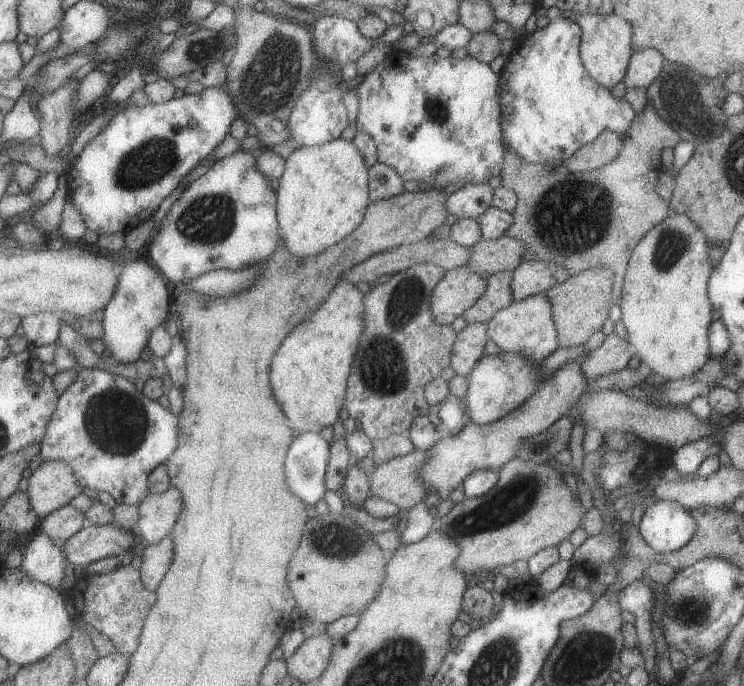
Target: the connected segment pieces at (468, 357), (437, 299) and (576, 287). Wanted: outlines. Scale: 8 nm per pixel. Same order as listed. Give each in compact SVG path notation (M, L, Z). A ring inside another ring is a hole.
M470 323L457 333L452 349L451 367L457 375L468 377L478 361L485 355L488 342L487 323Z
M468 266L450 269L433 290L434 320L451 325L482 298L487 286L487 280Z
M594 267L572 275L562 283L556 283L545 294L552 304L559 346L578 346L585 344L592 334L602 330L608 320L612 299L614 272L608 267Z

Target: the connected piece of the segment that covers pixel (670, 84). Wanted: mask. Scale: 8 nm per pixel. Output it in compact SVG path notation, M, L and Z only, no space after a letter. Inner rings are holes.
M664 62L660 76L647 88L647 96L656 112L679 132L682 141L697 145L720 136L726 130L724 122L727 122L727 116L722 112L727 95L724 90L726 78L726 74L713 79L702 78L698 72L682 68L680 64Z

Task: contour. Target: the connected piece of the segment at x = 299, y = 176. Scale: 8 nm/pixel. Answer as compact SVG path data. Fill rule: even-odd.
M336 139L318 146L302 146L288 158L286 174L280 179L278 189L279 219L283 239L286 240L286 246L290 246L292 254L298 258L320 256L362 226L374 201L371 197L370 170L365 154L350 140Z

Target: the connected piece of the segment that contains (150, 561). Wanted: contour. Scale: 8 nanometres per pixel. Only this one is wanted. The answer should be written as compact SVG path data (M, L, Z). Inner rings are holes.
M171 535L160 544L147 545L141 550L143 555L143 579L145 586L157 591L170 572L177 557L176 542Z

